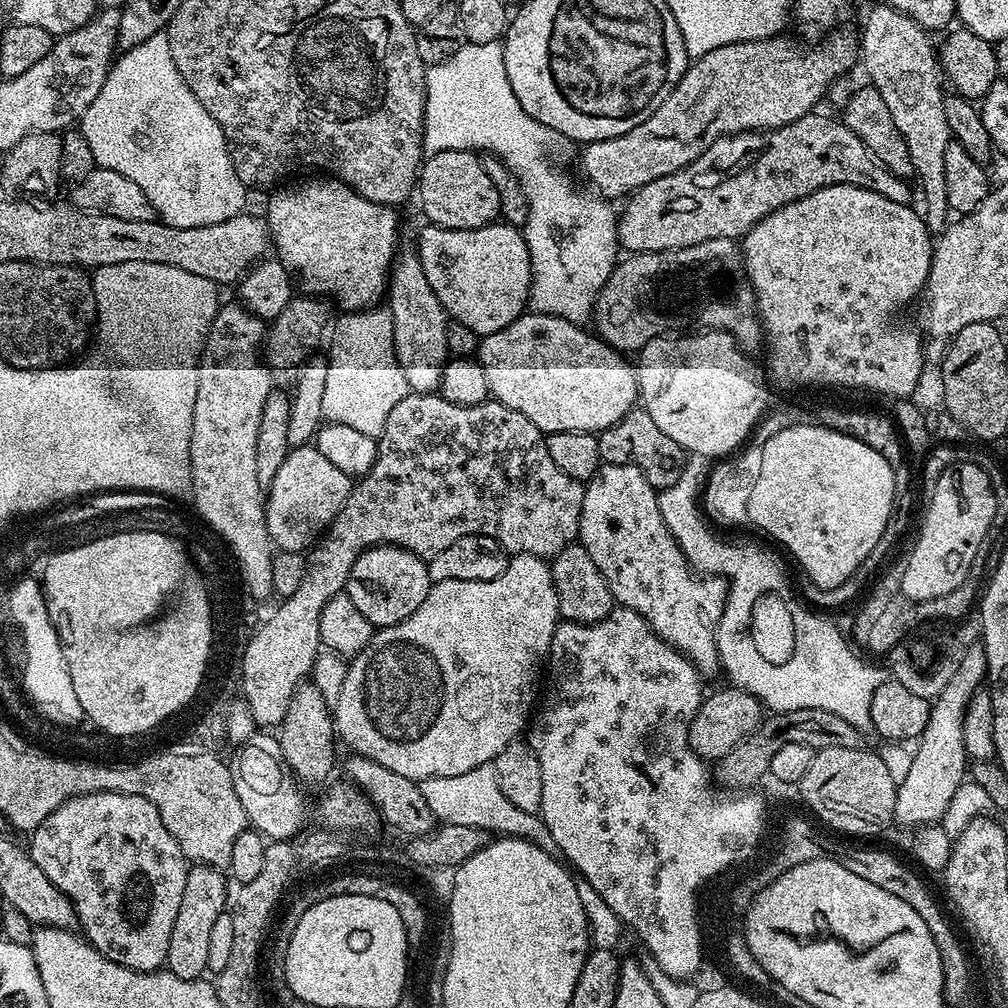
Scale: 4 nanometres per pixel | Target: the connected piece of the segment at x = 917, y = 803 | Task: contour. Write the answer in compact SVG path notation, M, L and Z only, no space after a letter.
M973 646L962 658L962 662L958 662L958 670L954 670L942 694L936 696L930 718L926 722L926 730L922 730L914 744L910 774L906 774L906 778L902 778L902 782L896 786L897 825L905 824L911 830L916 830L943 821L946 806L950 806L954 790L958 790L958 786L964 783L966 769L970 764L962 742L966 706L970 706L974 694L981 691L987 675L988 663L983 647Z

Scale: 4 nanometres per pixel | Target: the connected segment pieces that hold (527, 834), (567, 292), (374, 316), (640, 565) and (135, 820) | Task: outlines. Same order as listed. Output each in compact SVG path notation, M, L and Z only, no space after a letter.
M483 764L474 770L466 770L466 774L450 774L449 776L435 776L419 781L422 798L430 805L440 824L454 826L478 826L501 837L518 836L529 840L534 846L550 853L556 852L554 838L550 838L550 830L546 830L546 822L539 812L518 810L506 794L502 794L502 786L498 786L498 778L494 774L491 764Z
M500 40L485 44L465 43L450 58L446 58L440 64L431 65L426 72L426 90L428 93L424 111L425 153L431 154L442 150L479 150L481 153L497 156L512 170L525 192L525 198L528 199L528 217L522 231L532 263L528 308L547 316L569 320L571 324L587 325L592 320L592 311L598 294L602 286L606 286L618 263L617 209L612 209L607 199L579 192L572 185L571 178L552 161L556 147L562 144L561 137L552 128L547 128L542 122L530 118L530 114L522 108L522 102L518 102L518 98L514 96L510 78L506 78L504 46Z
M373 306L341 317L330 332L332 353L326 356L329 369L322 416L329 424L351 426L362 434L379 438L390 410L394 410L410 391L406 374L402 374L396 357L392 314L387 307Z
M604 464L600 471L597 472L591 480L587 481L584 497L582 498L582 514L580 515L580 535L578 540L579 543L584 545L585 550L590 554L590 558L594 558L594 566L598 566L598 570L602 570L602 578L606 578L606 582L610 586L612 599L619 607L629 608L638 613L654 630L654 634L661 636L671 648L677 648L677 650L697 668L701 677L708 678L708 676L716 675L719 677L721 675L720 655L718 654L718 646L716 645L716 625L719 624L724 613L724 607L728 601L729 583L727 579L722 576L697 574L692 567L688 565L688 560L685 558L684 552L678 546L676 539L668 532L666 522L662 518L660 497L657 489L652 487L652 484L646 478L646 474L642 474L642 470L638 470L638 466L634 466L633 464L627 464L626 466Z
M87 792L64 800L62 806L58 806L58 810L54 810L30 833L30 840L32 840L32 848L30 847L32 861L42 869L42 874L46 874L46 878L50 878L50 882L54 882L54 886L58 886L58 890L62 890L62 894L66 894L76 905L76 919L79 927L81 929L84 927L82 935L93 948L97 948L106 958L135 972L158 972L165 967L170 950L170 930L174 930L174 918L178 918L178 905L182 903L182 893L186 891L186 874L190 864L184 859L178 842L174 842L174 834L170 834L170 830L162 826L162 818L154 802L134 794Z

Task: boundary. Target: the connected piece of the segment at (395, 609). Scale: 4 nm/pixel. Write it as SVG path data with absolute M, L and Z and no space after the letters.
M378 544L374 548L367 548L354 562L350 570L346 594L354 606L358 606L360 613L368 619L377 629L385 628L391 624L402 622L426 602L426 594L432 588L432 580L428 576L427 563L421 557L415 556L405 548L395 548L392 544Z

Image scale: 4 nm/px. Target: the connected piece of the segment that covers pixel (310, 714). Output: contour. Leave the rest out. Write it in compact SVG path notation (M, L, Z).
M301 682L298 690L294 690L294 698L290 698L284 723L278 728L280 755L301 785L320 784L331 774L336 764L335 736L336 725L330 701L322 698L322 690L318 690L318 686Z

